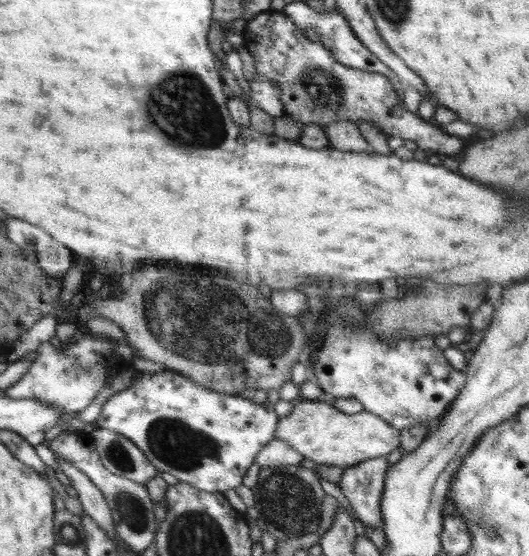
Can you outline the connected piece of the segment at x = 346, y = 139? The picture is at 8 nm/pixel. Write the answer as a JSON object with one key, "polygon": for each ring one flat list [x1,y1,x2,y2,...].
{"polygon":[[338,121,325,127,326,136,331,148,347,152,371,152,367,141,359,128,351,121]]}

